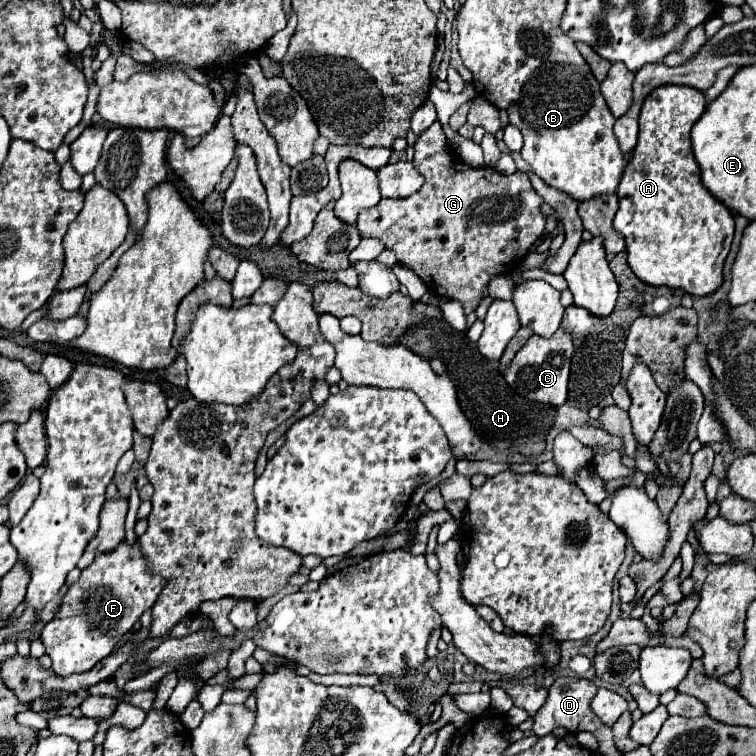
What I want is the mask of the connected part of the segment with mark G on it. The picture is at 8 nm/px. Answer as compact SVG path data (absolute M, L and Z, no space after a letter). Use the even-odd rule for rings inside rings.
M438 120L416 138L414 150L414 168L418 168L418 172L426 178L424 186L416 194L402 200L382 198L374 208L358 214L356 226L362 238L378 238L388 250L394 250L398 262L414 270L430 292L458 300L464 306L464 312L470 314L484 298L484 288L490 278L500 274L509 276L506 274L518 270L519 267L512 267L512 264L518 266L528 254L530 246L542 238L546 216L542 214L540 206L544 200L536 194L524 172L504 176L494 168L470 168L454 158L446 150L446 134Z

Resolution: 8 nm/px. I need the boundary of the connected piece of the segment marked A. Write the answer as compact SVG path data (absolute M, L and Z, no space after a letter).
M660 86L646 98L638 146L622 174L620 210L614 218L614 228L626 238L628 266L642 282L680 288L698 298L722 286L722 268L734 236L732 212L702 186L692 152L690 130L704 110L704 94L686 86Z

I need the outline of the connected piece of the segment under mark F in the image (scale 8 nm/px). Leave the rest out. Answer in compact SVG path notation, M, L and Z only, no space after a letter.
M122 542L116 550L98 554L98 558L82 570L78 582L68 588L52 622L42 628L40 640L52 660L54 674L64 678L88 672L114 652L118 640L122 640L140 616L154 606L164 586L166 578L150 574L138 542L132 546Z

